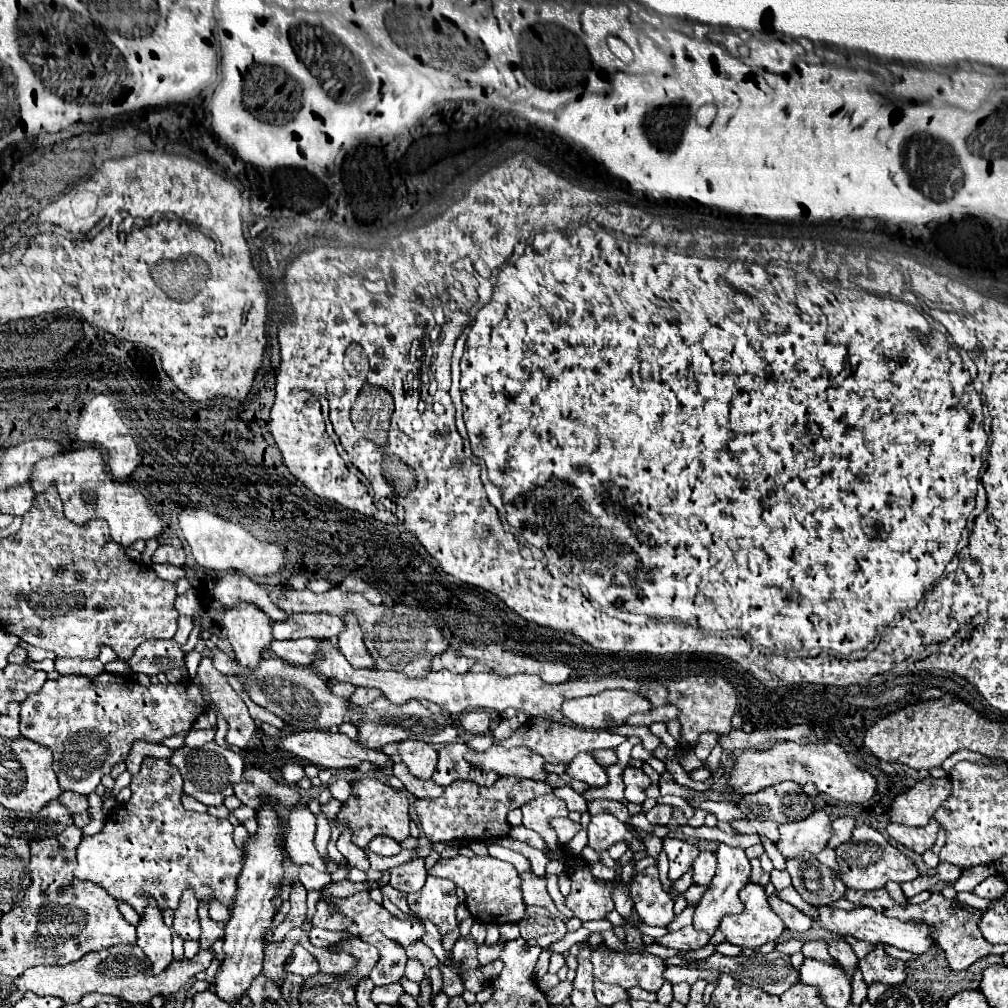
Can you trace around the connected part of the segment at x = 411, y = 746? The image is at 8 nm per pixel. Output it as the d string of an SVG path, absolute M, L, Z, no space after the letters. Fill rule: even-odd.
M401 741L399 755L419 779L429 779L437 765L437 749L425 741Z

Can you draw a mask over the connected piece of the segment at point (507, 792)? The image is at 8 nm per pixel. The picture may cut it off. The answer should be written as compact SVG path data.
M499 777L491 787L481 787L475 781L453 781L445 787L445 793L437 799L417 799L415 811L423 833L433 843L449 839L497 839L507 837L507 813L523 805L525 801L549 793L551 787L545 781L521 779L521 777Z

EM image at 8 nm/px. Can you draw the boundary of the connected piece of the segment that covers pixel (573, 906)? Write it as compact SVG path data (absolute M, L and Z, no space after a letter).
M589 865L567 867L567 873L573 881L573 887L565 899L565 905L581 921L603 919L605 913L613 909L611 885L599 885L591 875Z

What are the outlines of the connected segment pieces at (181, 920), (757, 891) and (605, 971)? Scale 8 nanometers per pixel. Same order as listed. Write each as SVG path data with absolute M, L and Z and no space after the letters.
M191 889L183 891L179 907L175 909L173 931L183 939L199 939L201 935L201 925L197 917L197 897Z
M747 883L739 892L739 899L745 905L743 913L731 917L725 915L719 925L727 942L759 949L761 945L775 941L785 931L783 921L769 907L761 885Z
M633 908L632 914L629 918L625 919L625 925L623 929L625 931L625 951L623 949L613 949L613 947L607 947L605 943L597 945L591 953L591 963L595 967L595 977L605 981L605 983L617 983L625 989L629 987L643 987L647 991L659 991L661 985L663 985L663 971L665 971L665 963L661 957L657 955L651 955L651 953L643 953L645 951L645 943L643 943L643 933L639 930L639 925L642 923L642 919Z

